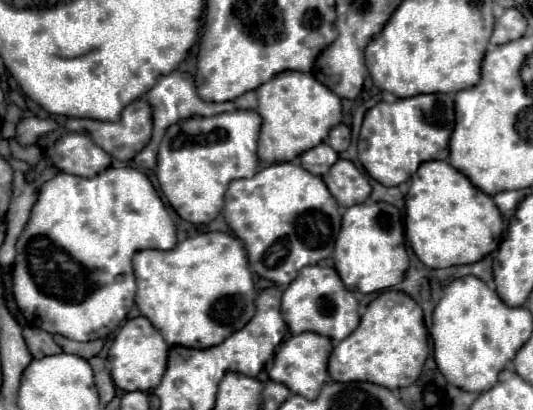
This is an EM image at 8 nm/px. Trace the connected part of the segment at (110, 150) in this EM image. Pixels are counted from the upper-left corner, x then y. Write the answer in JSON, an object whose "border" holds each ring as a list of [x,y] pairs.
{"border":[[[136,99],[134,103],[130,103],[122,111],[122,119],[116,121],[116,123],[94,121],[94,119],[68,119],[66,121],[66,129],[90,135],[90,139],[98,147],[102,147],[108,155],[112,155],[114,159],[118,159],[118,161],[130,161],[150,141],[150,133],[152,133],[152,109],[150,109],[150,105],[148,105],[146,99]]]}

